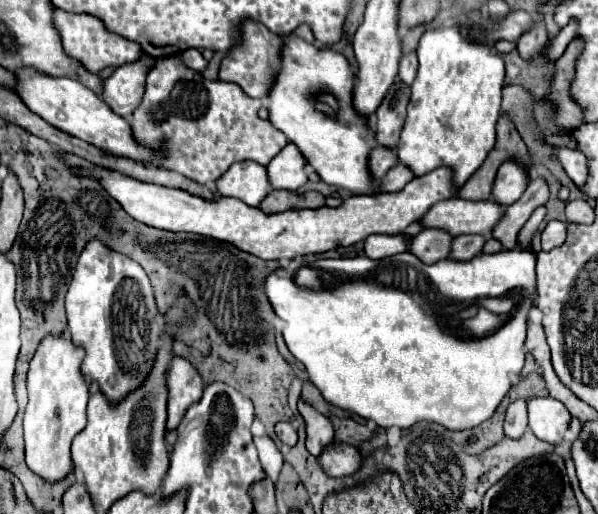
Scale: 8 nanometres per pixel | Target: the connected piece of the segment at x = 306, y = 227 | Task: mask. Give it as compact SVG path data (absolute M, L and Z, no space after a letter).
M95 164L69 168L73 174L95 178L107 194L117 200L123 210L153 228L171 232L193 232L213 240L233 244L241 252L249 252L261 260L293 260L295 256L321 254L339 246L351 246L365 240L371 234L399 234L411 222L417 222L433 204L449 200L455 196L453 180L449 168L437 168L421 178L413 178L403 190L393 194L371 194L371 196L351 196L337 208L321 206L315 210L291 208L281 214L263 214L259 208L251 208L237 198L217 198L207 202L183 190L173 190L157 184L147 184L135 180L127 174L99 168Z

